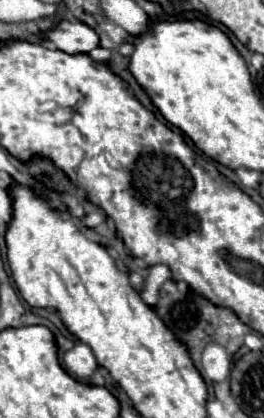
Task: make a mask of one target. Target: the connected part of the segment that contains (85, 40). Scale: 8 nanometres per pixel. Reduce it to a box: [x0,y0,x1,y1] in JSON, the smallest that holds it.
[43,18,99,54]

